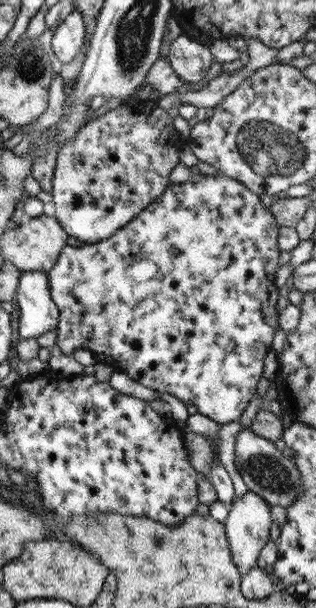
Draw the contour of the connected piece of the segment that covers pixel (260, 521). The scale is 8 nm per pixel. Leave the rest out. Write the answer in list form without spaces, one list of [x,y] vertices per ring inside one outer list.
[[[248,491],[228,506],[228,516],[224,520],[226,538],[232,551],[232,560],[240,572],[240,576],[246,576],[257,565],[260,551],[266,546],[270,536],[270,526],[273,520],[270,516],[270,505],[253,491]]]

